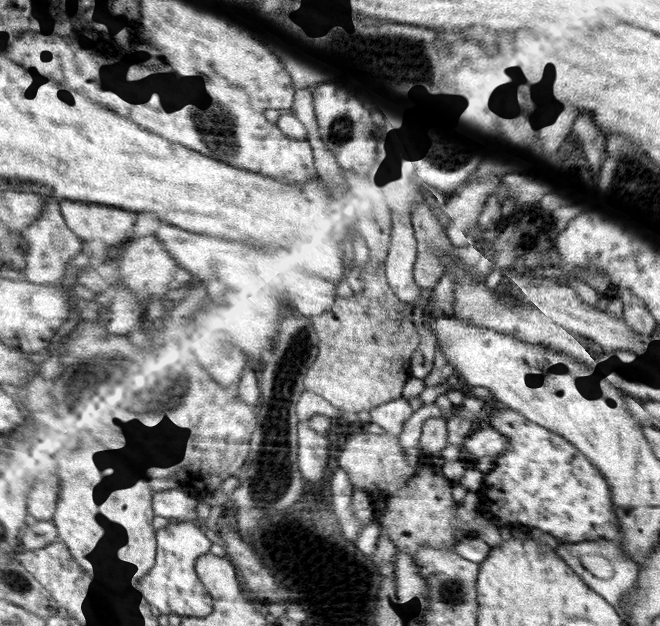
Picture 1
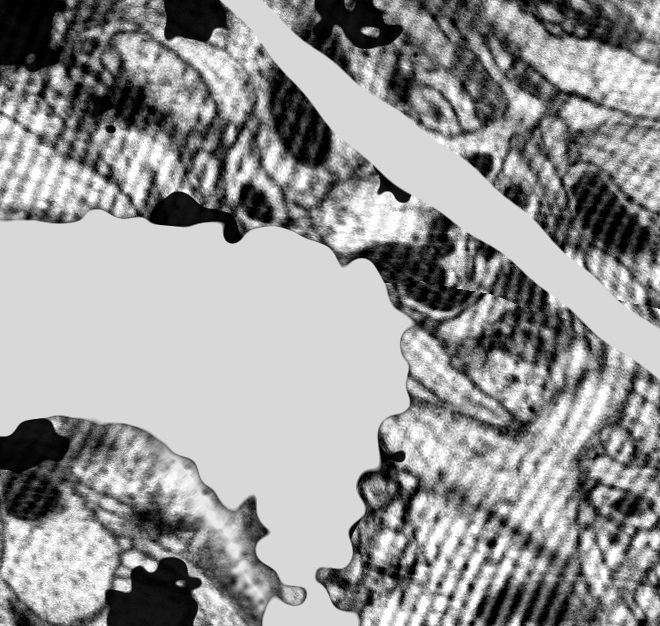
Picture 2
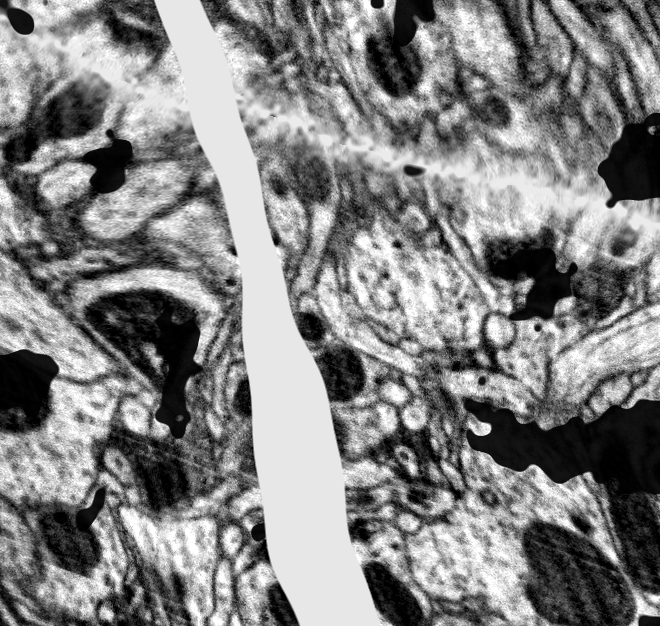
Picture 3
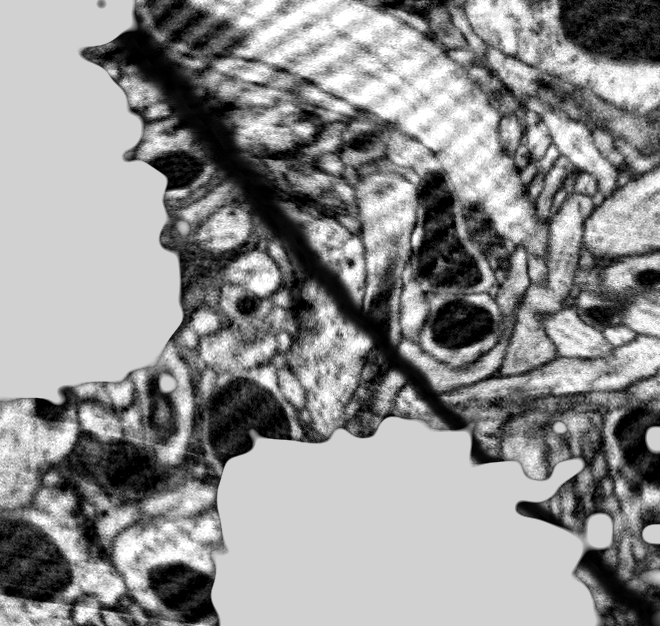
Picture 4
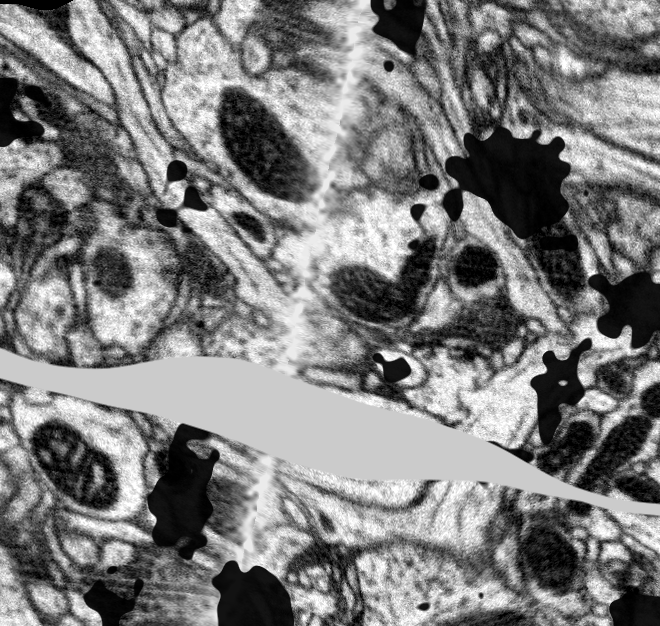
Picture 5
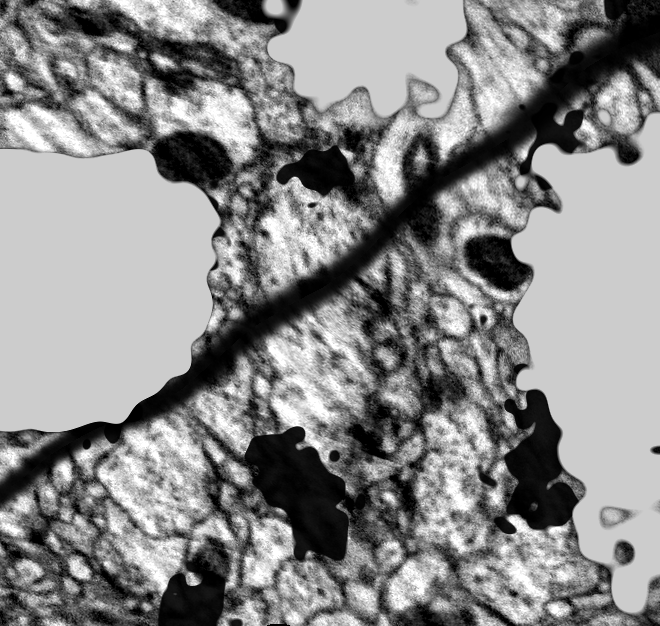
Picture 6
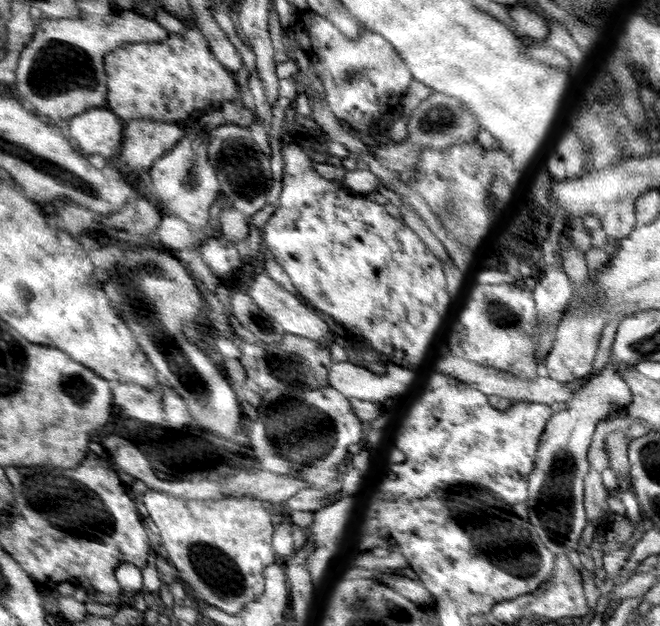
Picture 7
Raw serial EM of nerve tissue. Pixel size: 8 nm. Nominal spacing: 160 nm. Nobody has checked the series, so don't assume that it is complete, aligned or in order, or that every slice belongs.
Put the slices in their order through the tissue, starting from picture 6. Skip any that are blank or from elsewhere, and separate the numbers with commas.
6, 4, 7, 3, 5, 2, 1

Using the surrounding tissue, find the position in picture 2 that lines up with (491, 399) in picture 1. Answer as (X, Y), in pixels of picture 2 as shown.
(428, 492)

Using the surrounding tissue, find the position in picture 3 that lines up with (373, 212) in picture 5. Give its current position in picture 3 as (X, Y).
(483, 145)

